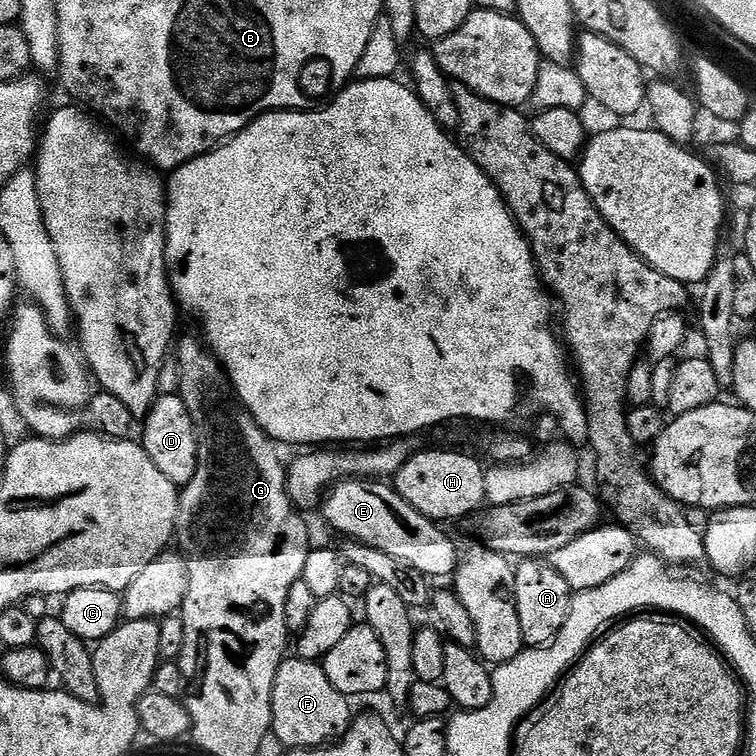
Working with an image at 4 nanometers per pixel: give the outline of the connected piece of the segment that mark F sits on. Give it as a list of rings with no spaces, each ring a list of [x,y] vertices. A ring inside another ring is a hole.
[[[299,656],[286,658],[279,666],[272,691],[272,733],[290,750],[331,745],[353,727],[350,704],[351,699],[331,685],[319,663]]]

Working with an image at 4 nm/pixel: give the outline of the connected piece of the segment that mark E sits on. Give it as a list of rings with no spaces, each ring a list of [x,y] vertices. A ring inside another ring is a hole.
[[[370,479],[341,480],[327,493],[322,511],[333,533],[360,541],[366,546],[377,548],[390,554],[404,564],[418,570],[424,576],[451,577],[460,562],[461,553],[456,552],[456,544],[443,532],[439,523],[427,520],[410,502],[396,493],[395,487]]]

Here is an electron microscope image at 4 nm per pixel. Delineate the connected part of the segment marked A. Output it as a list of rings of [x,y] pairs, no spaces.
[[[524,558],[515,565],[514,594],[518,606],[518,623],[522,625],[522,638],[531,648],[547,648],[564,631],[566,618],[574,599],[574,590],[558,570],[544,558]]]

